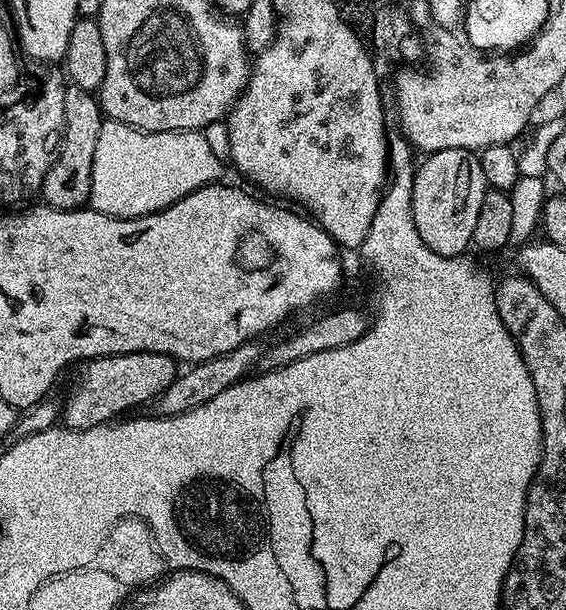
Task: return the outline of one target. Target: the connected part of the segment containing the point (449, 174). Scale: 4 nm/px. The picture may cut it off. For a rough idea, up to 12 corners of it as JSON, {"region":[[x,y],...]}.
{"region":[[473,152],[416,167],[414,225],[434,253],[463,256],[486,190]]}

